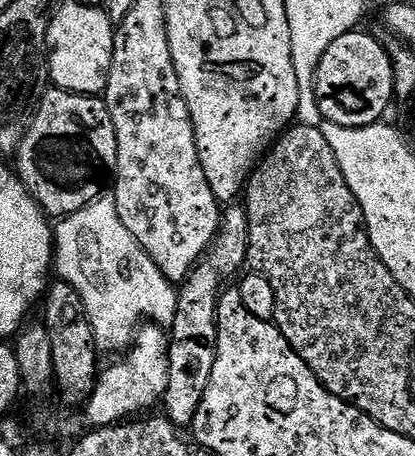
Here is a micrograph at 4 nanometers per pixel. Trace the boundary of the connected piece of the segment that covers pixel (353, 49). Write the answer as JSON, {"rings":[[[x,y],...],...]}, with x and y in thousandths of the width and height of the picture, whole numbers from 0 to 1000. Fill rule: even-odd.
{"rings":[[[872,64],[843,68],[829,81],[800,90],[771,134],[766,154],[757,160],[761,178],[761,221],[771,230],[778,263],[831,279],[892,279],[923,259],[930,241],[942,241],[949,226],[949,136],[940,132],[940,114],[918,103],[892,77],[880,77]]]}

